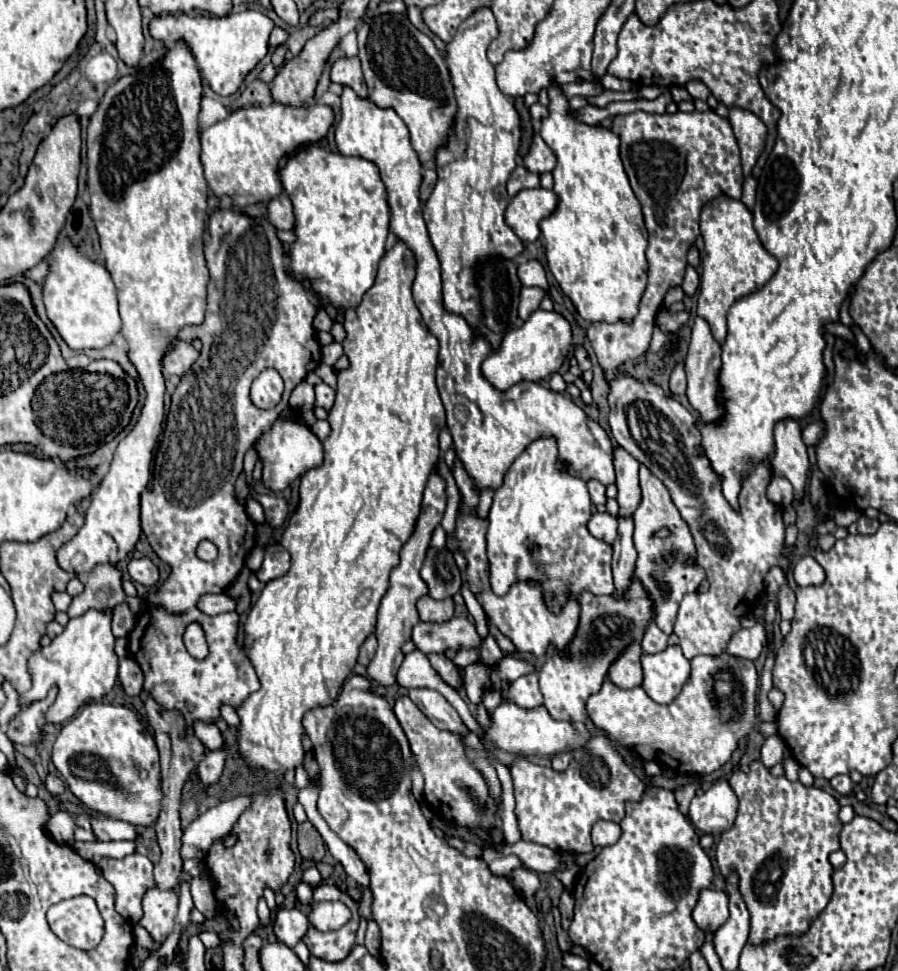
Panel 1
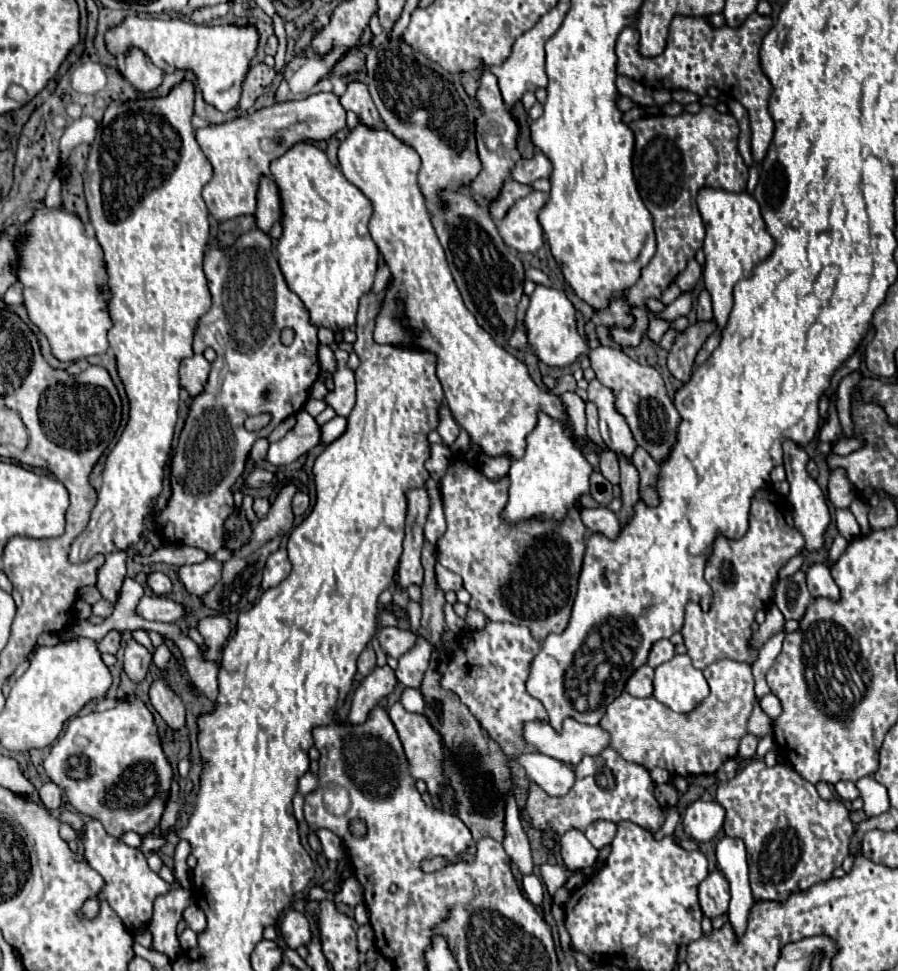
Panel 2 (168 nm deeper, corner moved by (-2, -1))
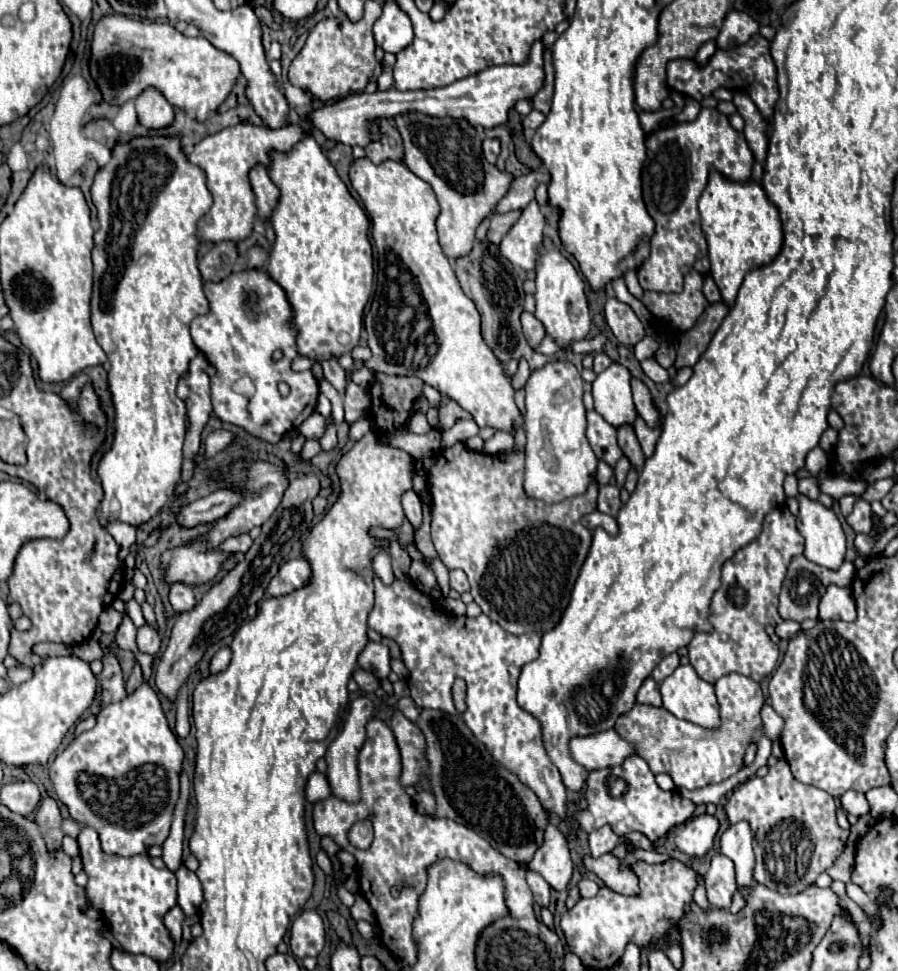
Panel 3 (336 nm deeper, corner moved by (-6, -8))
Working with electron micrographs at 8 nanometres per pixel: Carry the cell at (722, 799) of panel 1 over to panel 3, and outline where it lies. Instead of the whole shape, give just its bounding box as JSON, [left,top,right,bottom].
[676,814,718,858]

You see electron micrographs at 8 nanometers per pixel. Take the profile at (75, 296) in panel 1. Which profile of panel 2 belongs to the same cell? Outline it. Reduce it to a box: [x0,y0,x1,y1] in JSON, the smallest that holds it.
[16,207,112,361]

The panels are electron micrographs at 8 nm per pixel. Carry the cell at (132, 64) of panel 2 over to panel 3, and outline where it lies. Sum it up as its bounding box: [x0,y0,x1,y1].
[136,86,174,128]

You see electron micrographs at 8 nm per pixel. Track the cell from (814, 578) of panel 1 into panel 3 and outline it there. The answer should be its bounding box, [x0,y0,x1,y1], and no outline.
[818,584,856,622]

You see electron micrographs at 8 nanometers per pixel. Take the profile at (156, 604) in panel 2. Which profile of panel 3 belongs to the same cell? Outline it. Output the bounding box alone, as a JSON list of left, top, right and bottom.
[98,606,126,634]

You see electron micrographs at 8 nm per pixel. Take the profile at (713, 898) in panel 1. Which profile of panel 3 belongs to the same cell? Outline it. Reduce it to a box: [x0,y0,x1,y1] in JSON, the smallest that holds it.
[704,854,736,910]

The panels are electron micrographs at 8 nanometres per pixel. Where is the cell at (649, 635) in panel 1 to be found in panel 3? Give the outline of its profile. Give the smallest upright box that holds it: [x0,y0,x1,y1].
[652,652,680,682]

